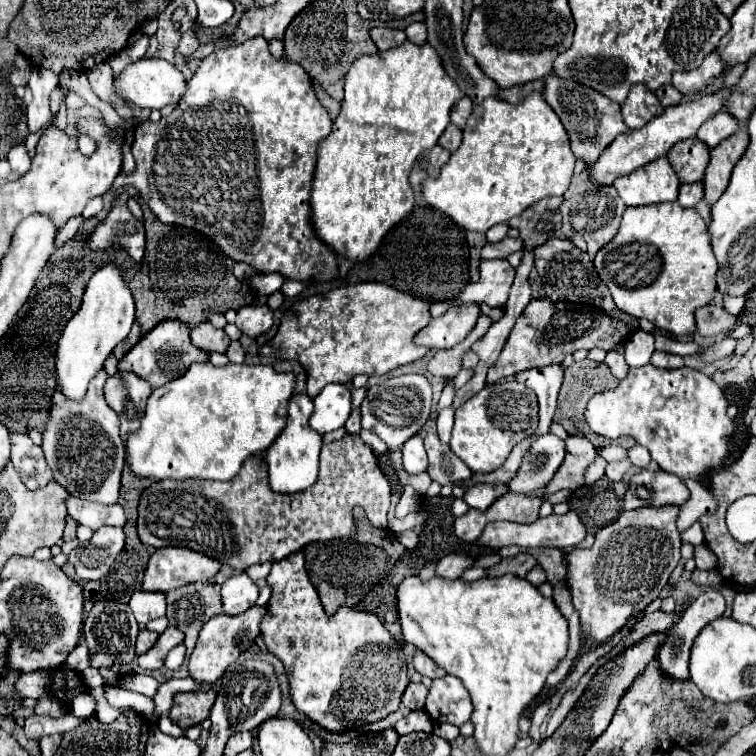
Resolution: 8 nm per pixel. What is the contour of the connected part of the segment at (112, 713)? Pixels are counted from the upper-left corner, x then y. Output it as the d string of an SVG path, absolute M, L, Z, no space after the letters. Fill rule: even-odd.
M99 696L97 698L97 718L101 720L101 722L105 722L105 724L109 724L109 722L113 722L113 720L117 720L117 716L121 714L121 710L117 710L117 708L113 708L113 706L109 706L107 704L107 700L103 698L103 696Z

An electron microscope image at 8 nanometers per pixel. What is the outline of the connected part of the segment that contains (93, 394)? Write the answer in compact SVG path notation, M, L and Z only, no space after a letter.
M105 368L99 370L89 382L85 398L81 402L69 402L65 394L61 394L61 388L55 388L53 398L51 398L51 416L47 422L47 428L43 432L43 452L49 468L53 470L53 478L71 494L89 502L99 502L99 504L117 504L119 498L119 482L121 482L121 470L125 466L125 450L123 450L123 440L119 436L119 416L113 408L107 406L103 398L103 384L107 380Z

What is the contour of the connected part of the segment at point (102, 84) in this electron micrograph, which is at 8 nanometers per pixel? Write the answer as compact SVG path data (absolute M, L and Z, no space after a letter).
M101 62L93 68L87 70L87 78L89 78L89 84L93 88L93 92L107 104L111 104L115 108L115 112L121 116L121 118L129 118L133 122L131 126L131 132L135 130L137 126L137 118L133 114L133 110L129 108L127 102L121 102L121 98L117 98L115 90L113 90L113 70L109 68L107 62Z

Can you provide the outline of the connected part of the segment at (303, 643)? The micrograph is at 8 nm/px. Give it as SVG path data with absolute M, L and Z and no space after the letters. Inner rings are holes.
M295 552L281 562L273 562L267 584L271 586L273 594L267 606L269 612L261 622L261 634L269 652L283 662L289 676L291 702L303 716L327 732L341 734L383 720L399 708L401 696L409 684L405 654L401 644L389 634L375 614L341 606L333 616L327 616L305 570L303 552Z

